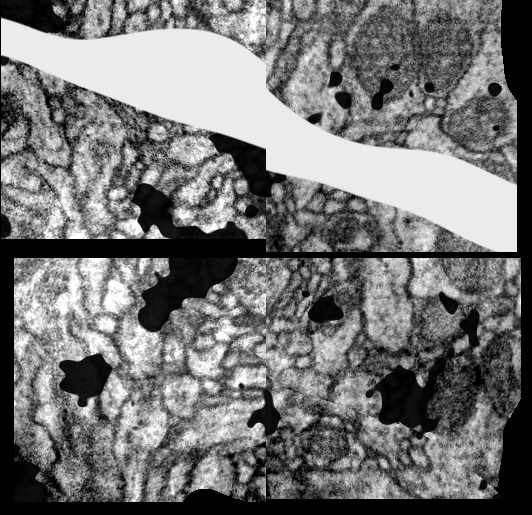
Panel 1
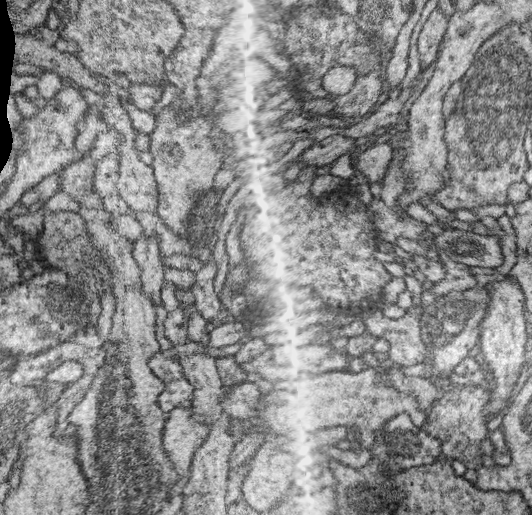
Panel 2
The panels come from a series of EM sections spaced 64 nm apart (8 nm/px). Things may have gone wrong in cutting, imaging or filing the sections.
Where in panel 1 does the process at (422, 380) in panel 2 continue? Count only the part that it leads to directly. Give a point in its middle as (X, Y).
(299, 383)

